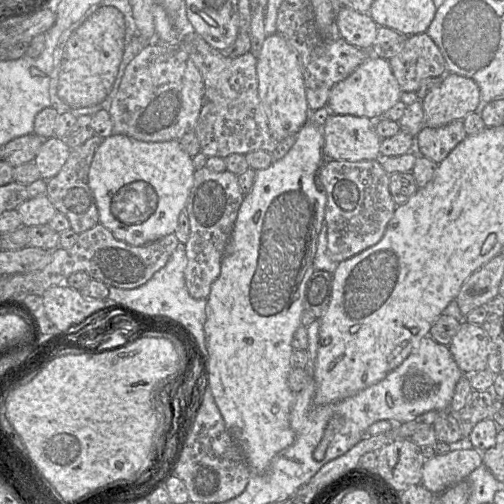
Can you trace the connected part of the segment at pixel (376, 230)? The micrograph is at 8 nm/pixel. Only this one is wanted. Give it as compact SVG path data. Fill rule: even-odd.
M327 160L318 179L327 196L325 222L331 260L342 262L377 244L396 209L389 190L389 175L380 161Z

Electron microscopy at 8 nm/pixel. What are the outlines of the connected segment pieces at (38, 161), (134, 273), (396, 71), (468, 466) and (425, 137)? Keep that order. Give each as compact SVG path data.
M52 136L44 139L34 162L44 180L49 180L61 170L67 161L71 148L62 138Z
M97 223L91 229L78 234L76 243L68 249L53 250L52 261L42 270L24 274L24 293L43 294L52 286L64 284L76 272L86 272L92 279L121 289L133 289L145 284L166 265L180 243L175 234L169 234L143 246L132 246L114 237L112 232Z
M427 33L408 36L401 51L388 62L402 92L416 92L425 79L444 76L447 73L446 61L439 47Z
M461 448L436 454L425 460L421 484L433 494L440 494L466 480L481 464L483 464L482 453L476 448Z
M463 120L437 128L425 126L416 136L416 148L412 151L439 164L466 136Z

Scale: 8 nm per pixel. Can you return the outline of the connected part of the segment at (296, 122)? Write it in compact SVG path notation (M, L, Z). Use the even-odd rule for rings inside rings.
M278 33L266 36L257 58L256 73L258 96L268 121L272 137L281 142L309 121L310 110L304 87L298 56L287 41Z

